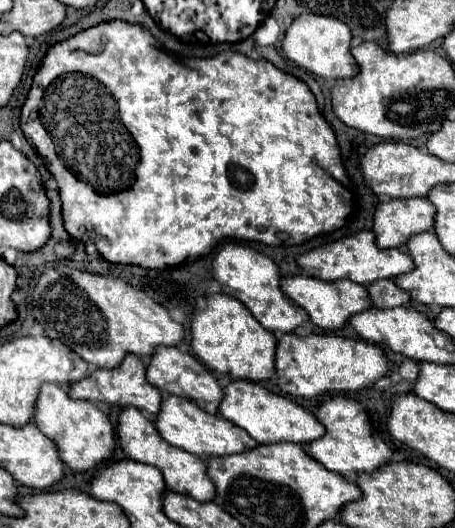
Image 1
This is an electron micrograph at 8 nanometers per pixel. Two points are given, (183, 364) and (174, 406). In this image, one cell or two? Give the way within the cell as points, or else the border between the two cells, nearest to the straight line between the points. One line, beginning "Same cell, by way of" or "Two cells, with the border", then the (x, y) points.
Two cells, with the border (163, 395), (178, 395), (193, 401), (197, 407), (209, 413), (218, 414)

